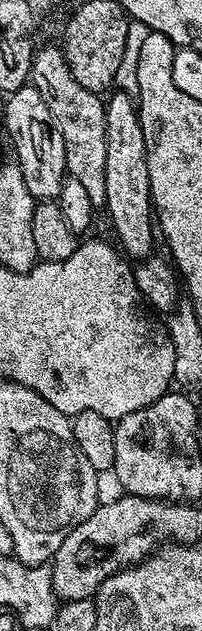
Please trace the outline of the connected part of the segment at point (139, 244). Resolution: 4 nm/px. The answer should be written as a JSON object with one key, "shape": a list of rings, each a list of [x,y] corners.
{"shape":[[[120,89],[114,90],[105,103],[105,116],[107,117],[107,197],[105,198],[105,207],[107,212],[109,211],[109,219],[113,222],[114,229],[117,230],[118,240],[116,239],[116,242],[130,260],[140,261],[150,258],[154,254],[155,208],[151,197],[151,177],[147,173],[147,145],[143,141],[143,125],[139,121],[134,96],[126,95]]]}

